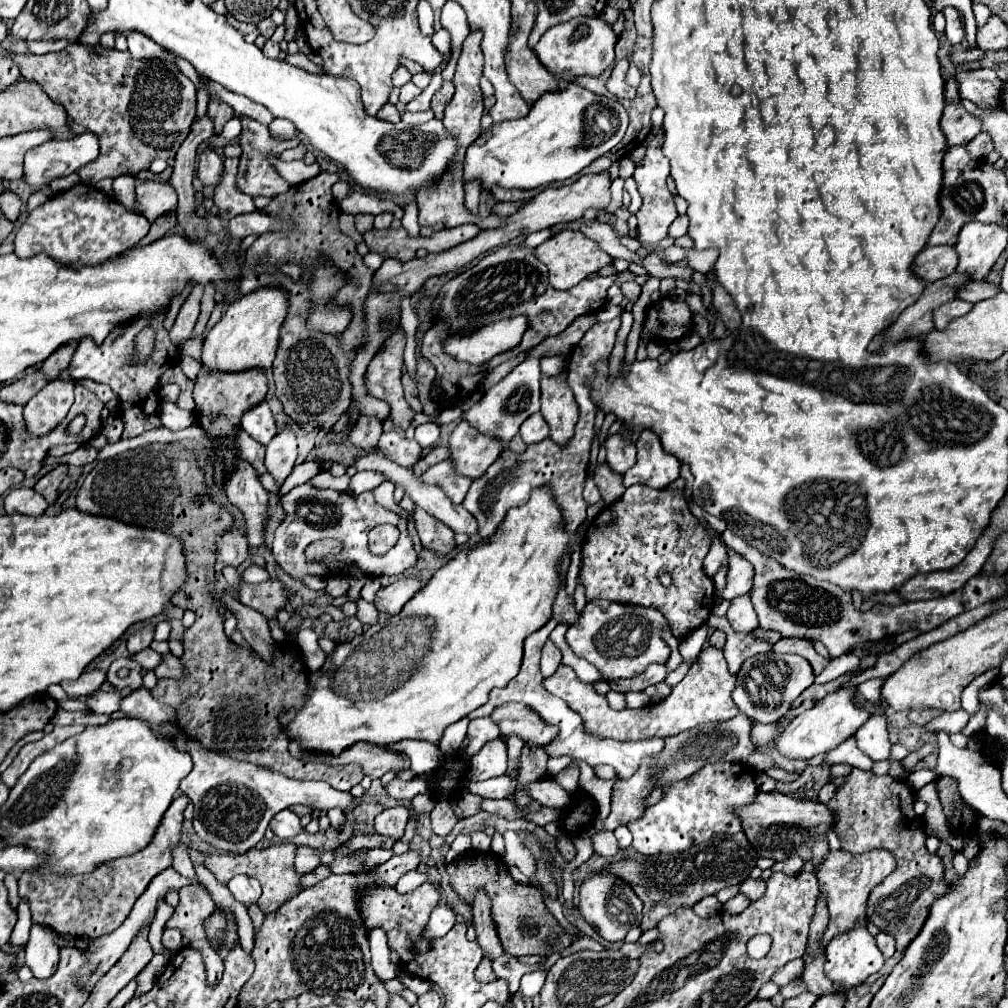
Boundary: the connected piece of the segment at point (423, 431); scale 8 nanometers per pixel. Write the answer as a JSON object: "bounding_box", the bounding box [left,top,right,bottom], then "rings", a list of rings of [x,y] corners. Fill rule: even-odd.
{"bounding_box":[414,422,440,450],"rings":[[[434,422],[419,425],[415,429],[414,437],[416,442],[418,442],[424,450],[426,450],[426,448],[434,448],[434,446],[436,446],[434,442],[439,442],[440,427]]]}

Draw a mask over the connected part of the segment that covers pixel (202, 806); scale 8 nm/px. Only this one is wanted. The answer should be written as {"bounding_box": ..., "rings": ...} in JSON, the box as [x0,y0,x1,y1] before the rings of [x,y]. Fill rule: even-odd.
{"bounding_box":[176,738,354,854],"rings":[[[176,738],[176,746],[178,750],[188,750],[194,760],[192,772],[180,782],[180,790],[194,804],[194,830],[200,840],[212,844],[220,852],[244,854],[252,850],[264,838],[272,816],[292,804],[304,804],[314,810],[348,810],[354,806],[354,796],[350,792],[336,790],[326,782],[290,780],[284,774],[258,768],[250,762],[212,754],[194,740],[186,742],[184,738]]]}

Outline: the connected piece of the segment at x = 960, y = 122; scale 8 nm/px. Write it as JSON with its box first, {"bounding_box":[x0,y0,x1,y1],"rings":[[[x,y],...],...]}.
{"bounding_box":[940,102,982,146],"rings":[[[954,102],[944,108],[940,126],[942,132],[946,134],[948,146],[956,146],[956,144],[968,144],[982,130],[982,120],[966,112],[960,102]]]}

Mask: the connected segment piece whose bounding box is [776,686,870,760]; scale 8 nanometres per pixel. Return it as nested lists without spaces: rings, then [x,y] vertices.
[[[842,686],[830,694],[826,694],[822,700],[816,700],[812,708],[796,716],[780,734],[776,740],[776,748],[788,756],[788,758],[800,758],[810,760],[816,754],[824,754],[834,750],[838,744],[842,744],[846,738],[854,736],[856,730],[870,718],[870,712],[866,708],[860,708],[856,702],[856,686]]]

